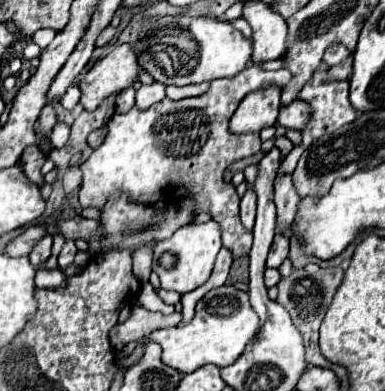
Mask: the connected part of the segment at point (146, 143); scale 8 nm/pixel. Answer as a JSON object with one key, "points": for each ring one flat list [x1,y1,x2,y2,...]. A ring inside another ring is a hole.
{"points":[[251,63,247,69,243,69,243,73,239,77,211,81,209,89,199,97,187,97,181,101,163,99,163,101,151,105,147,111,139,111,137,107,133,107,125,115,113,115,113,119,107,123,109,133,107,133,105,141,81,165,81,171,83,171,83,185,79,191,81,207,83,209,87,209,87,207,103,209,103,205,107,203,109,197,119,197,121,193,127,193,129,199,143,203,143,205,155,205,159,201,175,203,175,201,183,201,183,199,193,199,197,203,197,207,195,207,197,213,209,213,213,217,213,221,217,221,221,225,223,245,233,251,233,257,237,259,237,257,247,255,251,249,253,235,251,235,251,231,245,231,239,221,239,197,235,193,235,187,227,187,223,183,223,171,233,161,255,155,261,149,261,139,255,133,247,133,247,135,239,135,239,137,231,135,229,119,235,113,237,105,243,101,243,97,249,95,251,91,265,89,267,85,285,87,291,83,291,79,293,79,293,75,287,73,287,69,265,71,259,65],[177,179,181,181,179,185,185,185,185,189,175,187]]}

